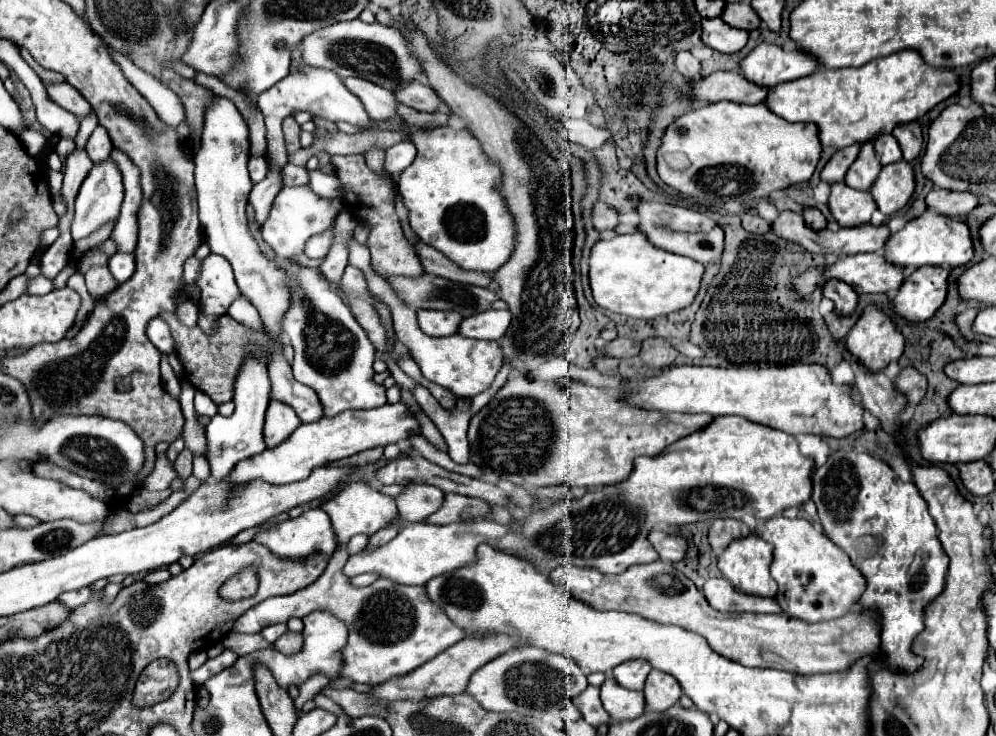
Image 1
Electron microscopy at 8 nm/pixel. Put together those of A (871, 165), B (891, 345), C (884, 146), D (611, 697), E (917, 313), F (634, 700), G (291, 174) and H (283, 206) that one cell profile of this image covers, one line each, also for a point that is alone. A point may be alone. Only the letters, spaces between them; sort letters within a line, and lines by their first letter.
A
B
C
D F
E
G
H

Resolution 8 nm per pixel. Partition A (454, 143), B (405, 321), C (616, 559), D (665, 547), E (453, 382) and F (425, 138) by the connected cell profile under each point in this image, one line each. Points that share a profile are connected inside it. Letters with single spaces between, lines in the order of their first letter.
A F
B E
C
D

